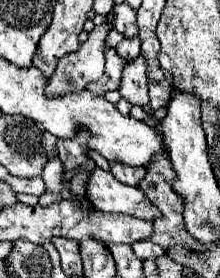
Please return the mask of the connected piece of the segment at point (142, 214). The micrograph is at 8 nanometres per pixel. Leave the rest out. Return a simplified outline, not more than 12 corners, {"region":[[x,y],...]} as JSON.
{"region":[[99,167],[91,169],[85,199],[99,211],[147,221],[161,211],[139,187]]}

